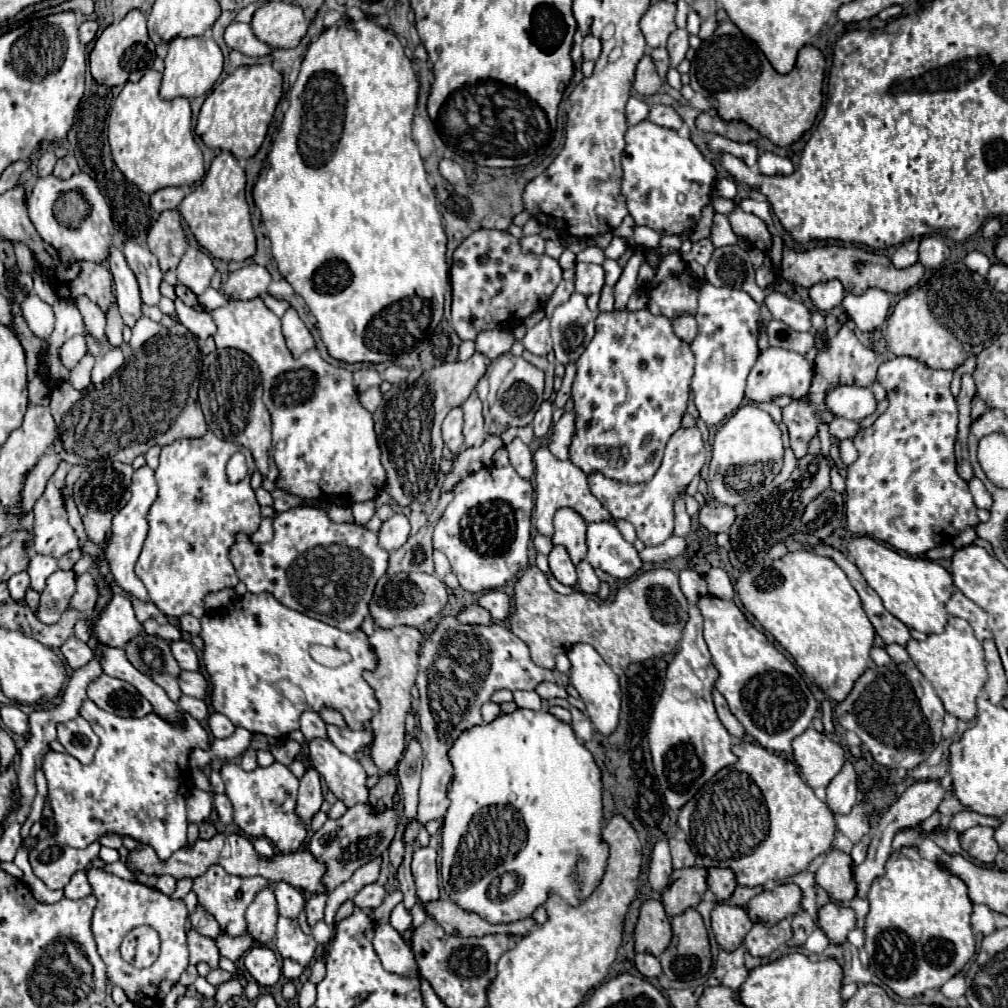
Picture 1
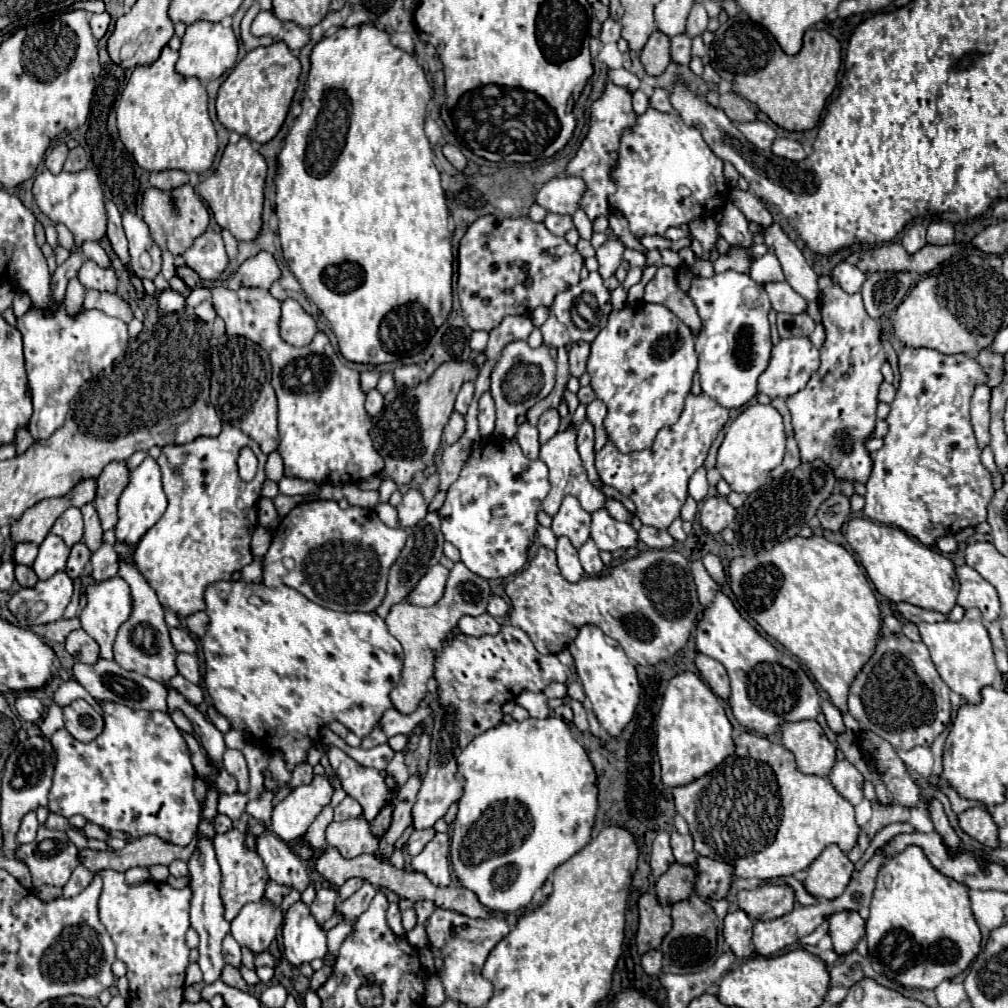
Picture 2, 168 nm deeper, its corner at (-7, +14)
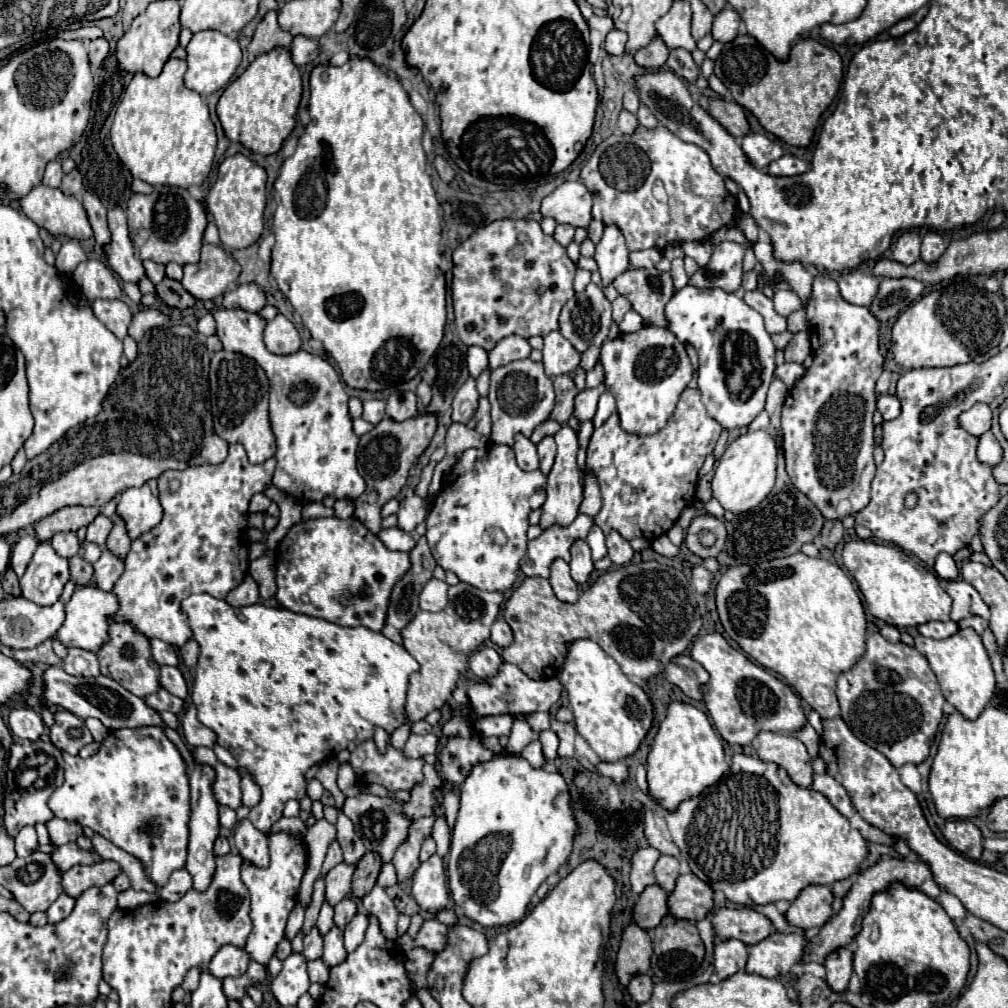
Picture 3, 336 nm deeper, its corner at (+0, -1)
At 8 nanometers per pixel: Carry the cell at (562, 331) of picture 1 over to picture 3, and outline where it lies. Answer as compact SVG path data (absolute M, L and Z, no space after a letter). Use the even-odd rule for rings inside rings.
M588 284L586 290L564 304L560 314L560 332L578 352L590 346L602 346L612 324L612 306L602 288Z

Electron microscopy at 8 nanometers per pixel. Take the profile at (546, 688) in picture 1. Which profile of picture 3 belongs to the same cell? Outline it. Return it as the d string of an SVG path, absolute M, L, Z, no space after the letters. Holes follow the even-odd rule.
M546 712L530 714L526 720L528 720L528 724L532 726L532 730L534 730L536 734L540 734L540 732L542 732L542 730L546 730L546 728L550 728L550 716L548 716Z

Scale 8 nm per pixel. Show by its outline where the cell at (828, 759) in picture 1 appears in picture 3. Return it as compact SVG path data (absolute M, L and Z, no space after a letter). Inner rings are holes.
M758 732L756 736L756 754L764 762L774 762L782 766L790 780L802 788L808 788L812 784L812 766L810 766L810 754L806 752L806 746L782 732Z

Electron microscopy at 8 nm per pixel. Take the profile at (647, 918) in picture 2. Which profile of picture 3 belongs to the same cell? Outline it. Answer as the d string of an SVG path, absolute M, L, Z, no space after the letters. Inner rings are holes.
M630 924L624 930L618 948L618 958L616 958L618 982L622 986L628 986L632 976L646 974L650 968L650 956L652 956L652 942L648 932L636 924Z

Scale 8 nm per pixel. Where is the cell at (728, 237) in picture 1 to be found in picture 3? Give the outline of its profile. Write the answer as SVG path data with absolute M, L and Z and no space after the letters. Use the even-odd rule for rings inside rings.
M722 242L714 248L710 262L690 278L698 288L722 288L724 292L736 292L742 284L742 258L744 248L736 242Z

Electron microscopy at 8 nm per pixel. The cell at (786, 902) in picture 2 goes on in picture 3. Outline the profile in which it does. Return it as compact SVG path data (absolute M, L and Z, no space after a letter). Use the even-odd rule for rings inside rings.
M720 908L714 912L712 926L720 940L736 938L746 946L762 942L772 932L770 920L752 908Z

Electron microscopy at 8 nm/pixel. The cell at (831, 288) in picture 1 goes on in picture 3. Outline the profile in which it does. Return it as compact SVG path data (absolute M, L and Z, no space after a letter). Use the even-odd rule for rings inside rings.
M854 268L854 270L844 272L838 284L840 284L840 292L846 302L852 302L858 306L870 306L874 296L878 294L880 280L870 272Z

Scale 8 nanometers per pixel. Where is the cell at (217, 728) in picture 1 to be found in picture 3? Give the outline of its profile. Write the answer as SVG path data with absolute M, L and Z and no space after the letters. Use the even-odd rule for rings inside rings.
M194 704L186 710L184 714L184 720L182 720L182 732L184 732L184 738L190 746L208 746L212 748L214 742L216 742L216 736L210 728L206 728L198 718L196 718L196 708Z

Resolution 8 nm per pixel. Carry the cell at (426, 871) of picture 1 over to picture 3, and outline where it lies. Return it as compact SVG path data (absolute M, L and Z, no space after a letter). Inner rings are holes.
M438 854L420 864L412 878L412 896L428 914L436 914L448 905L448 888L444 864Z

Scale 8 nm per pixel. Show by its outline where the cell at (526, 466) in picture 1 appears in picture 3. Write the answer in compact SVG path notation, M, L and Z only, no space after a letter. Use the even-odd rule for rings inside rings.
M516 434L516 444L514 444L514 452L516 452L516 460L518 460L518 466L522 470L538 470L538 452L536 452L536 444L522 436L522 434Z

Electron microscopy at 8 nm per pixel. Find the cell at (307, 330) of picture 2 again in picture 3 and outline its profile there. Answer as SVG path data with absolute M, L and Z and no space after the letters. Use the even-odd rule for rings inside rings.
M278 314L274 320L266 324L264 344L272 354L292 354L300 350L302 342L294 324L286 316Z

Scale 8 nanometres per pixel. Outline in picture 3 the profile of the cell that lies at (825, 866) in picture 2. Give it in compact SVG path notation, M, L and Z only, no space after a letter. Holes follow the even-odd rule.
M808 886L790 904L786 920L802 930L820 928L832 916L832 892L828 886Z

